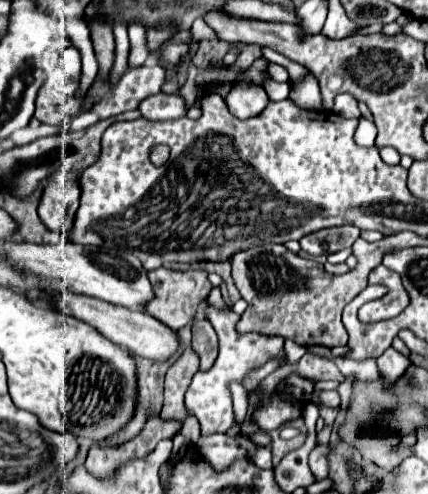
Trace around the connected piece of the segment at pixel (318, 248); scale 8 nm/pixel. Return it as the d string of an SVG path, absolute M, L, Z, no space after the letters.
M342 225L338 229L320 229L314 233L308 233L298 243L304 253L308 255L330 255L344 247L352 247L352 243L358 239L360 229L354 229L354 225Z

